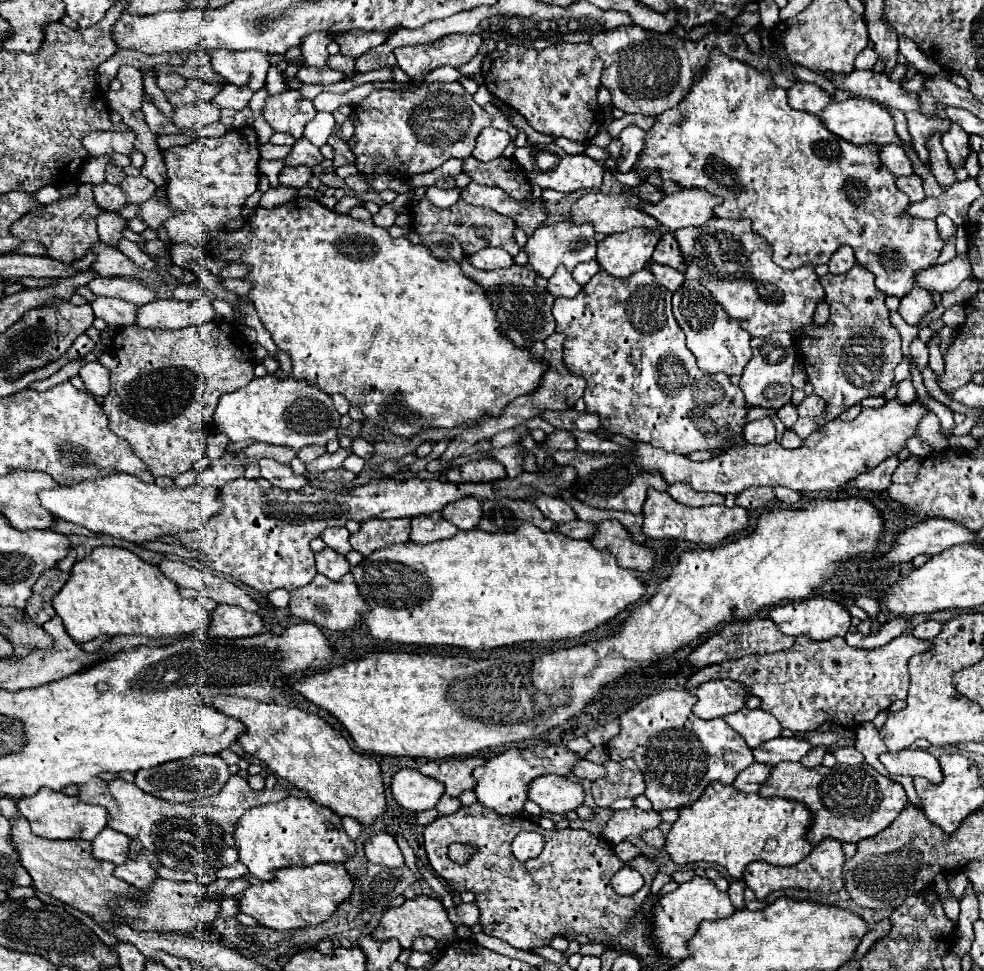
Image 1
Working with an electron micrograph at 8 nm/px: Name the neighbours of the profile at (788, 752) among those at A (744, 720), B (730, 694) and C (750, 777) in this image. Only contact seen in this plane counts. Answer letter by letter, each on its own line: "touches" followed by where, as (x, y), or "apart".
A: touches (766, 741)
B: apart
C: touches (764, 763)

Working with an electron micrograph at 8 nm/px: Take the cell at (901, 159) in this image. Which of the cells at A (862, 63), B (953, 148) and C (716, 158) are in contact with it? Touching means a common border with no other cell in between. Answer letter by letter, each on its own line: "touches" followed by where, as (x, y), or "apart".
A: apart
B: apart
C: touches (885, 165)

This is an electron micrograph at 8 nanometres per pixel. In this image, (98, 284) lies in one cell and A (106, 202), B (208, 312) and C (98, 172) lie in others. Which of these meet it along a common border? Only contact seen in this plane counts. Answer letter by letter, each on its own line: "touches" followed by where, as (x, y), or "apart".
A: apart
B: touches (149, 302)
C: apart

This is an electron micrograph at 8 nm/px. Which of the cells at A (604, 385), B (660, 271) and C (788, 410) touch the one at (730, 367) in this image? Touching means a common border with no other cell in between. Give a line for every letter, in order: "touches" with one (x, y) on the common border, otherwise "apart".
A: touches (688, 347)
B: touches (679, 287)
C: apart

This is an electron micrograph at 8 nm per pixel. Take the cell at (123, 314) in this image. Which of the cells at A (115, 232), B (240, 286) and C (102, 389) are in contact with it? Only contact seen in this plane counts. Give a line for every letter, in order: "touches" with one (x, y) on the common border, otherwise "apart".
A: apart
B: apart
C: apart

